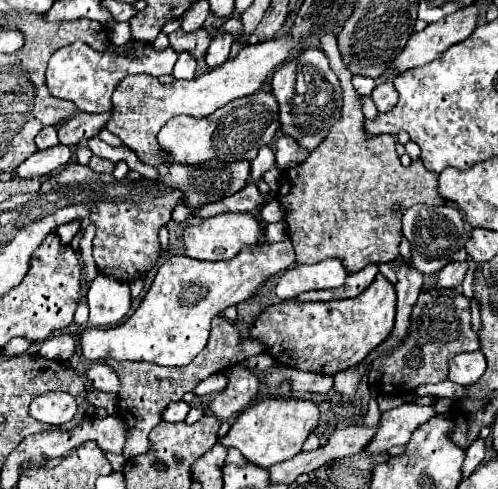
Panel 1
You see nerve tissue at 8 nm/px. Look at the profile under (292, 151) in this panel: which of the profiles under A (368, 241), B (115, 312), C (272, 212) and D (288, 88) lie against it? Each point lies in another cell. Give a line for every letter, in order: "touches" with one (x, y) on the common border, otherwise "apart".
A: touches (297, 164)
B: apart
C: apart
D: touches (295, 142)

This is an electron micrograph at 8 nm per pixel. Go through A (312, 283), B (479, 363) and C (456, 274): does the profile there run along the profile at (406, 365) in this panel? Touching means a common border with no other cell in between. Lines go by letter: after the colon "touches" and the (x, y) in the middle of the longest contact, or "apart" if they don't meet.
A: apart
B: touches (455, 356)
C: touches (447, 288)

